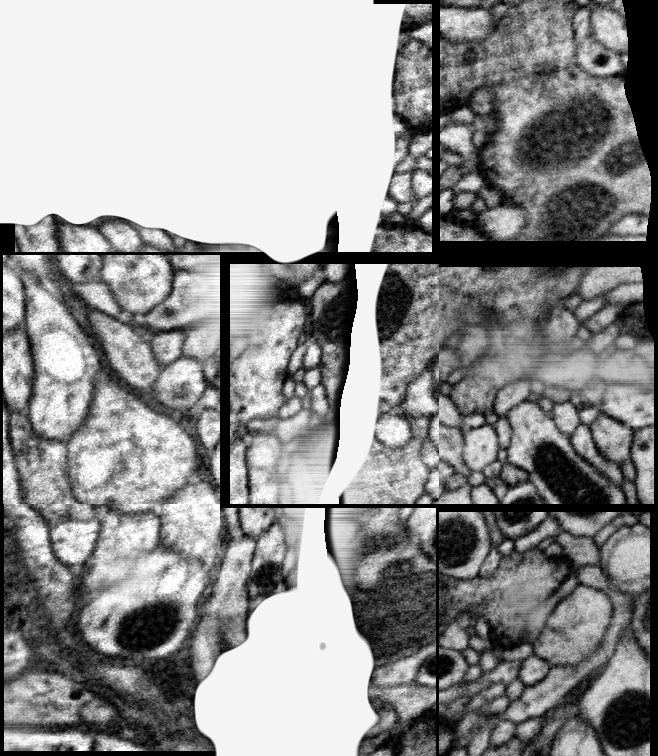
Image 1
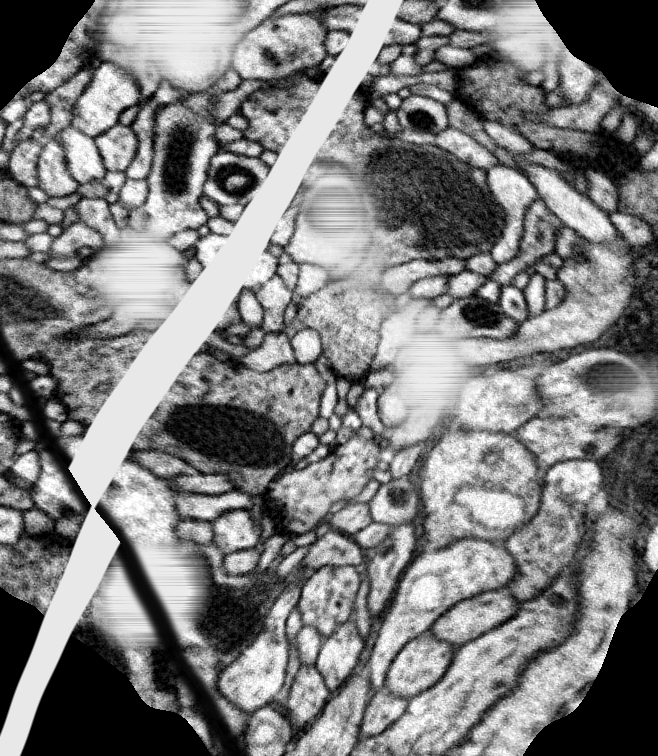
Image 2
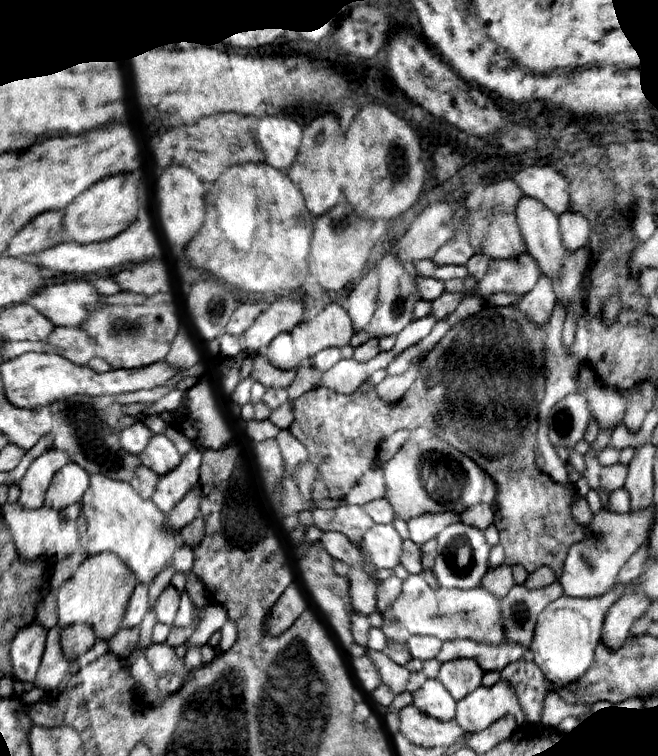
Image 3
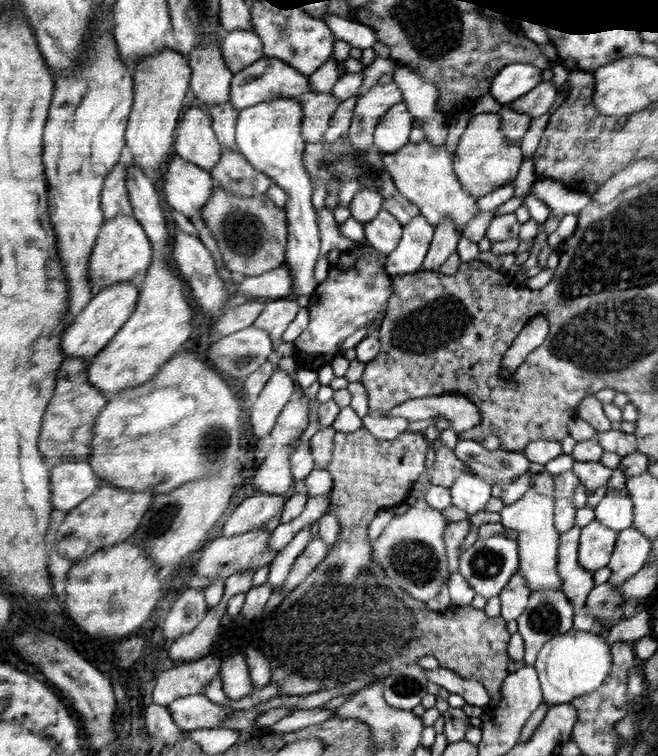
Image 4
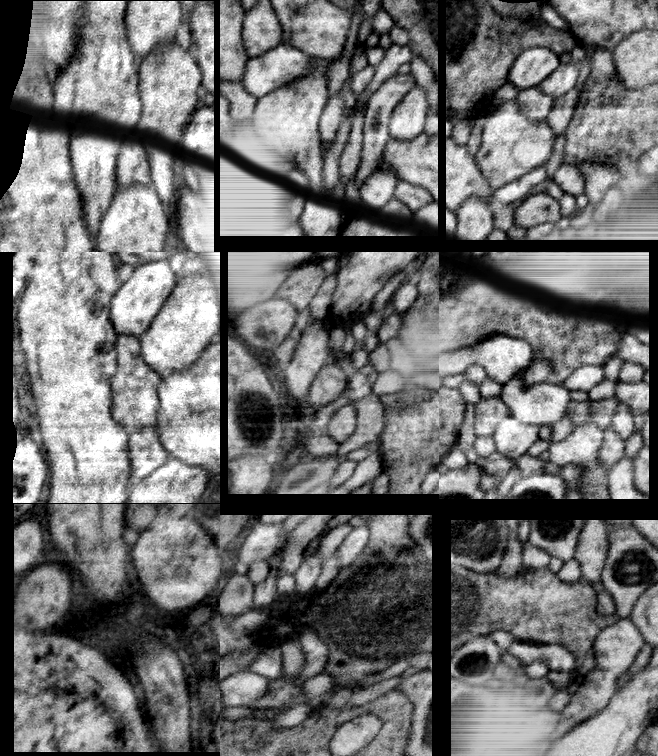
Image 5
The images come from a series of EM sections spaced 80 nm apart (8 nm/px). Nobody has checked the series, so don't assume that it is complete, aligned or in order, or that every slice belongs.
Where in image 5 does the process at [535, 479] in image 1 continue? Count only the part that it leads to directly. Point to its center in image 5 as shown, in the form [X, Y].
[581, 449]

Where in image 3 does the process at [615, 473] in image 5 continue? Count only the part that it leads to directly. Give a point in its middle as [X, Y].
[489, 656]

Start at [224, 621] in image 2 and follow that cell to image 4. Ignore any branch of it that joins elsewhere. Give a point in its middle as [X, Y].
[341, 162]

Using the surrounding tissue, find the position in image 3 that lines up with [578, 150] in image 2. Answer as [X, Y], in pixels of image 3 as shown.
[606, 258]

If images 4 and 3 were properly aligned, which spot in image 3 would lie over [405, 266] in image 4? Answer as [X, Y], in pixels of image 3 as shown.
[190, 475]

